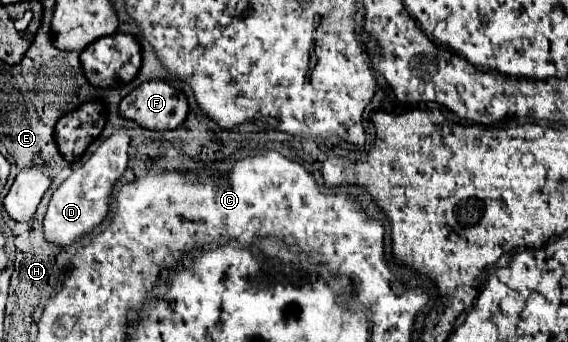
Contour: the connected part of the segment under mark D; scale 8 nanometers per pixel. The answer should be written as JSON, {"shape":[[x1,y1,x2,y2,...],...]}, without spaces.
{"shape":[[117,129,111,137,107,137,97,151,79,167,75,169,61,185,59,189,53,193,45,219,43,219,43,231,45,237,55,243,55,245,69,245,75,239,79,239,83,233,93,231,93,227,97,227,103,217,107,215,109,209,109,199,111,199,111,191,115,181,123,175,123,171,127,169,127,161,129,161,129,135,127,129]]}

